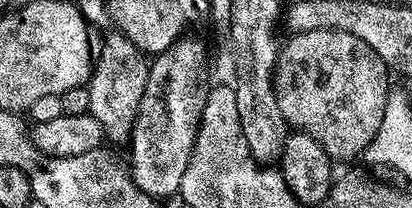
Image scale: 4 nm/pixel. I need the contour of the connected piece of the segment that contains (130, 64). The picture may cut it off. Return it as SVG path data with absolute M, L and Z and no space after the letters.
M115 30L104 40L104 45L99 45L94 56L92 76L86 85L90 94L88 111L102 126L105 137L116 144L129 143L132 127L138 114L138 106L142 102L142 93L146 91L146 78L148 77L149 61L145 53L134 46Z

